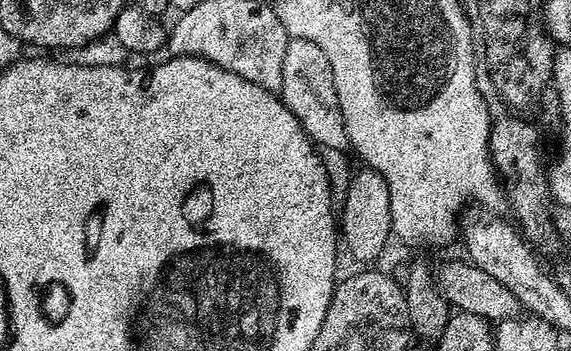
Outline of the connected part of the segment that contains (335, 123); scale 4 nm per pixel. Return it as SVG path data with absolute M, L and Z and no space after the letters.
M291 38L285 46L284 65L281 78L281 99L283 104L301 122L307 137L319 148L333 146L333 150L344 150L349 141L345 122L341 118L341 106L337 102L337 86L333 86L333 70L325 50L317 42L305 38Z

